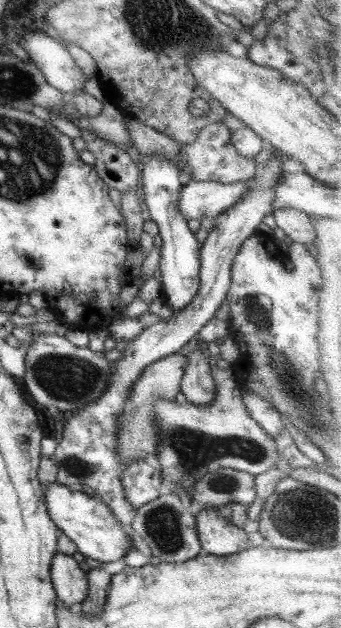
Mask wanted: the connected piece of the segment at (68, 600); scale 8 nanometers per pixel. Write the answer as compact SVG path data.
M56 552L52 556L50 582L64 608L77 608L86 598L86 573L70 555Z

